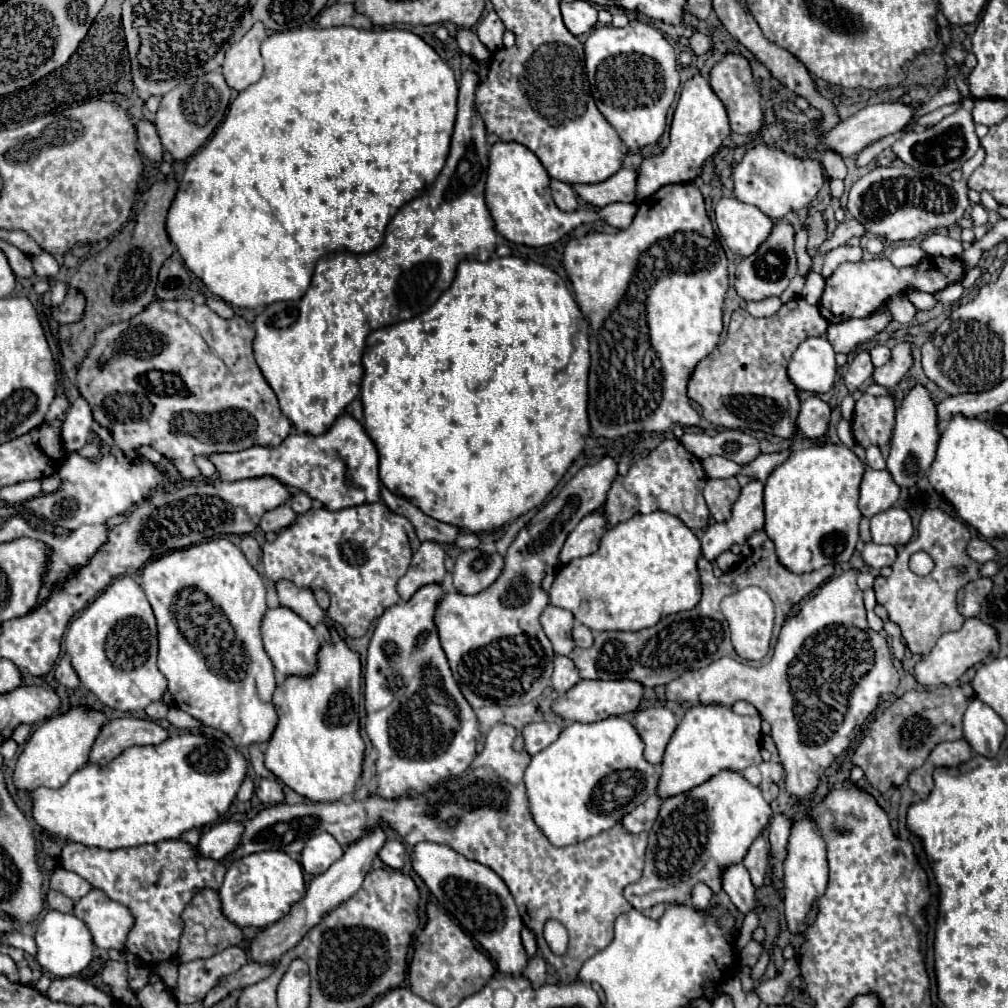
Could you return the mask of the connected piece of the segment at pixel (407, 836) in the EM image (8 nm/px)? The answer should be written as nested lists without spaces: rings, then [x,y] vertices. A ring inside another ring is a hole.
[[[505,723],[495,725],[487,733],[485,749],[477,753],[467,771],[441,781],[423,795],[405,795],[399,799],[367,797],[349,803],[271,805],[247,821],[241,843],[223,863],[269,849],[299,859],[301,847],[313,835],[329,833],[339,845],[347,847],[359,841],[367,829],[389,825],[409,845],[421,841],[441,843],[467,859],[491,867],[509,887],[525,927],[531,929],[537,939],[539,953],[559,973],[561,983],[575,983],[581,965],[613,941],[615,919],[621,913],[631,911],[631,905],[623,897],[623,889],[643,875],[647,833],[633,835],[617,823],[585,843],[571,847],[551,845],[529,813],[523,773],[531,763],[531,755],[513,749],[515,737],[515,727]],[[449,819],[457,819],[455,827],[447,825]],[[547,919],[557,919],[567,927],[569,947],[565,955],[555,955],[547,947],[543,939],[543,925]]]

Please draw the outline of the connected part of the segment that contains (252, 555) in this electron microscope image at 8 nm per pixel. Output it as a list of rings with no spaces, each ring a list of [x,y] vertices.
[[[245,535],[239,547],[241,547],[243,555],[247,557],[247,561],[249,561],[253,567],[257,567],[259,561],[261,561],[261,547],[259,547],[259,543],[257,543],[251,535]]]

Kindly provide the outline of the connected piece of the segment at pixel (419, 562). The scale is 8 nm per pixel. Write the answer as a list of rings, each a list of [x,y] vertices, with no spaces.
[[[435,541],[421,543],[421,547],[413,555],[409,571],[397,581],[397,593],[401,601],[409,601],[413,593],[427,583],[441,583],[443,577],[447,575],[443,561],[445,553],[439,543]]]

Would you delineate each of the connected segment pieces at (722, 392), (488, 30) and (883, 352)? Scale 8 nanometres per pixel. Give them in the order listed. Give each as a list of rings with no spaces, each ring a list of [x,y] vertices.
[[[795,297],[781,305],[781,309],[771,317],[753,317],[745,313],[735,313],[735,323],[729,325],[727,337],[723,343],[715,347],[715,351],[703,359],[689,383],[687,393],[693,401],[697,401],[703,409],[703,417],[723,429],[751,429],[751,431],[765,431],[779,435],[783,439],[791,439],[795,435],[795,419],[799,413],[799,397],[793,383],[787,377],[787,363],[799,343],[811,335],[825,335],[829,323],[821,317],[819,309],[807,303],[803,297]]]
[[[489,11],[477,27],[477,35],[479,35],[481,43],[487,49],[491,49],[493,53],[503,49],[503,33],[505,33],[505,25],[503,25],[503,21],[499,19],[499,15],[495,11]]]
[[[877,345],[877,347],[873,347],[869,353],[871,353],[871,361],[873,361],[875,367],[885,365],[885,363],[889,361],[889,357],[891,357],[891,349],[885,347],[885,345]]]

